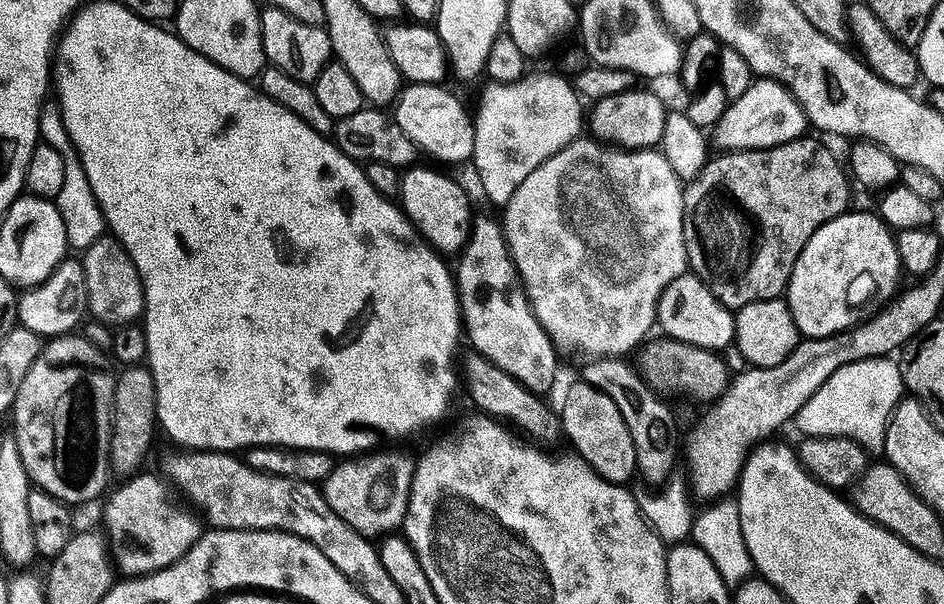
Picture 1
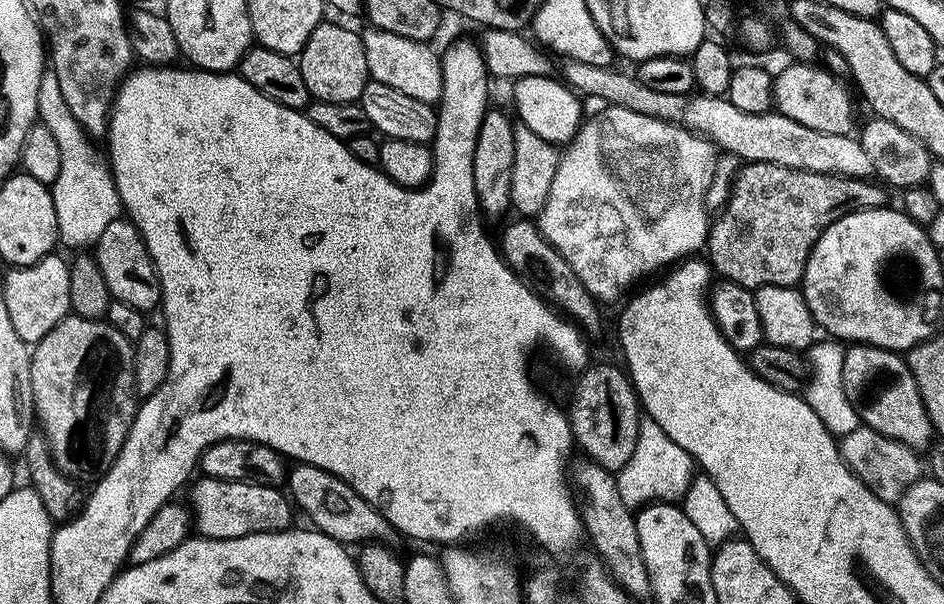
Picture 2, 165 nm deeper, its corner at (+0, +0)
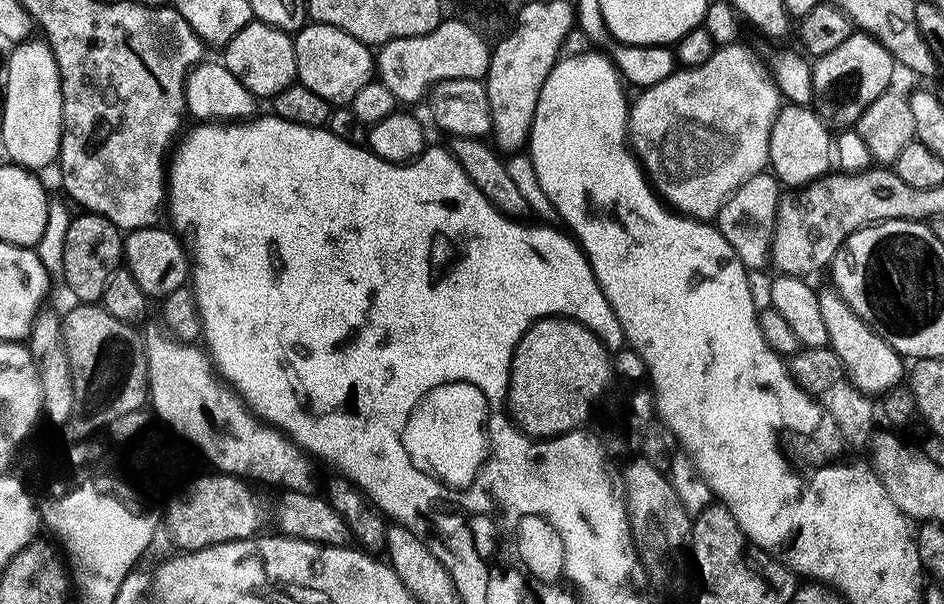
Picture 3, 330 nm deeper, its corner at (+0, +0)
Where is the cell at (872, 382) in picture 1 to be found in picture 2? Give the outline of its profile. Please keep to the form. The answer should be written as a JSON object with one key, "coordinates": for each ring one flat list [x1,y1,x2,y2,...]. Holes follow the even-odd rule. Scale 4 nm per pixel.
{"coordinates":[[766,286,755,289,755,293,758,318,762,318,762,330,767,343,780,346,782,350,794,350,801,354,807,353,807,348,813,347,806,399,814,414,822,418,826,430,830,430,833,436,842,438,846,434,854,434,854,430,862,427,862,421,844,389,845,349,836,342,816,344,816,335,818,335,816,319,814,314,810,314,810,306,806,306,806,298,799,287]]}

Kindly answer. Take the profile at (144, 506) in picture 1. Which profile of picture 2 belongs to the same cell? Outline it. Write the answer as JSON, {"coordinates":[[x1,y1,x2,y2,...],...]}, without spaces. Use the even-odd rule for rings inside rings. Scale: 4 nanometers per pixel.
{"coordinates":[[207,478,197,479,195,484,191,489,193,492,190,508,194,513,195,531,203,539,250,538,267,532,287,532,293,527,293,501,279,488]]}

